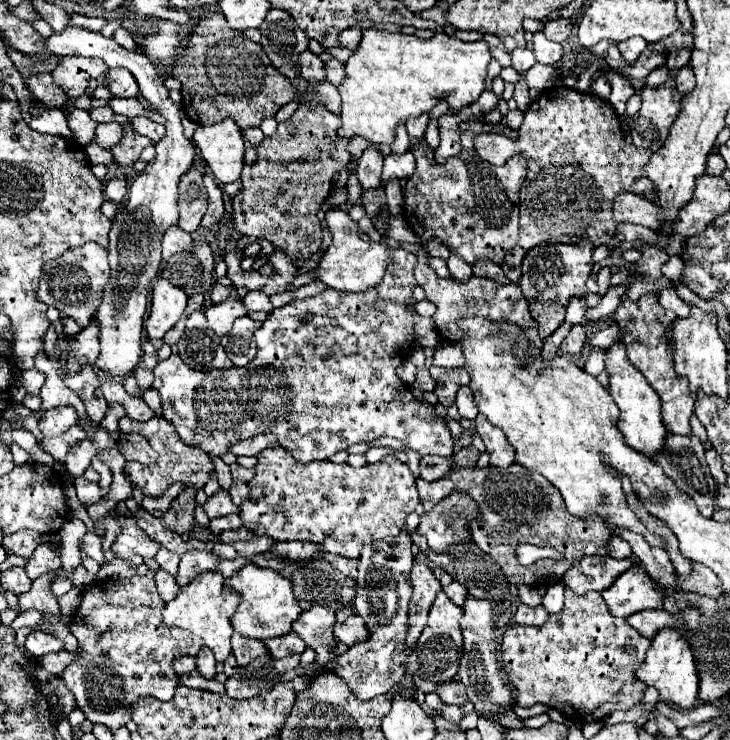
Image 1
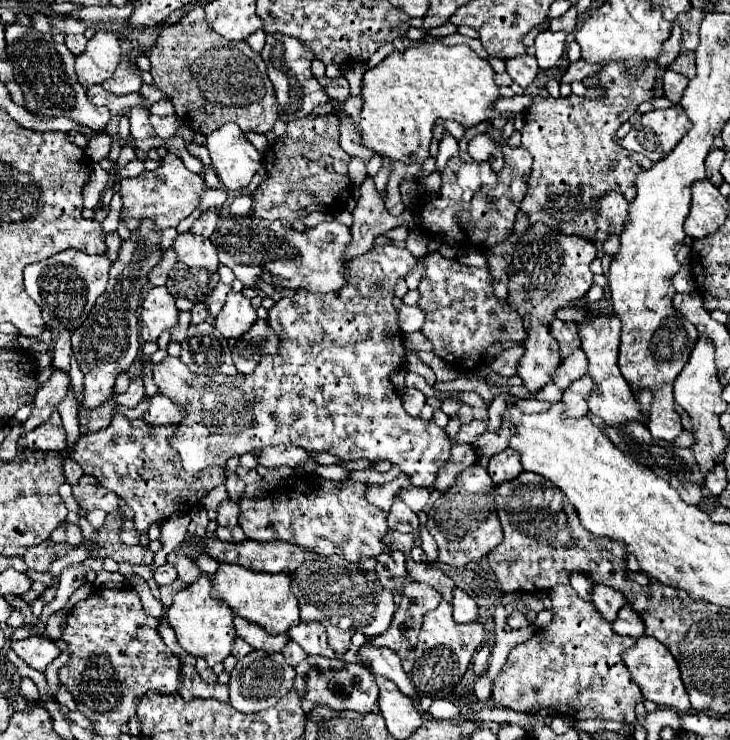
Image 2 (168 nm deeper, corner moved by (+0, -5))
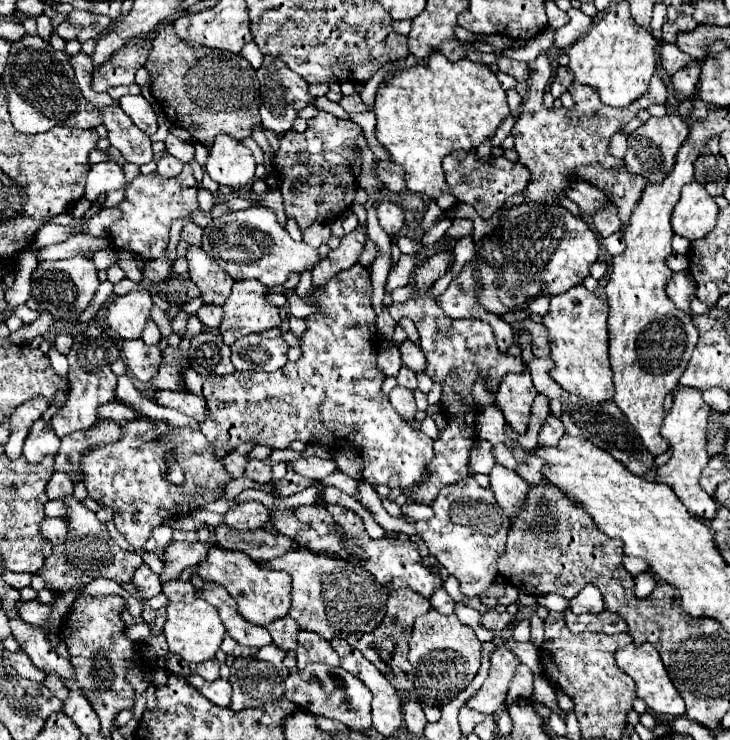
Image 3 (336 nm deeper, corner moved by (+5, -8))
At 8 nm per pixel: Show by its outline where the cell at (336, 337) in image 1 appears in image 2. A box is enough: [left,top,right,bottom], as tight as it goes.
[153,245,451,487]

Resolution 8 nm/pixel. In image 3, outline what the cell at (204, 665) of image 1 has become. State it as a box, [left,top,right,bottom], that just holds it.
[190,660,220,682]

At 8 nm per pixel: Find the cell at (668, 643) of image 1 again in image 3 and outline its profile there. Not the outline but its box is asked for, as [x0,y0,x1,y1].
[616,644,686,718]

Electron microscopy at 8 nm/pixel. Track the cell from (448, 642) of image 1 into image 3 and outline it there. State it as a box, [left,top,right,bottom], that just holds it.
[408,610,482,708]

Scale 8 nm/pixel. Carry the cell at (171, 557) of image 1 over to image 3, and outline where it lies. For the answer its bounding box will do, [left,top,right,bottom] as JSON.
[132,564,162,600]

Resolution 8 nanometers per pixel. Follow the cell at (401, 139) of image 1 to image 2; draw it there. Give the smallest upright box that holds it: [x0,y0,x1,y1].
[375,163,391,197]

